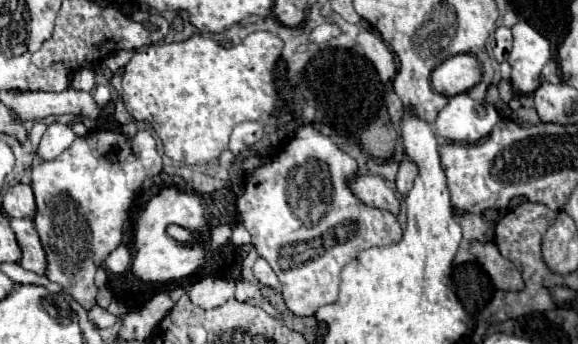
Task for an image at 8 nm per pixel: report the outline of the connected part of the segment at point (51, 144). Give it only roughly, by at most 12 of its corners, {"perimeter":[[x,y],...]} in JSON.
{"perimeter":[[61,122],[47,126],[39,156],[57,158],[75,142],[73,128]]}

